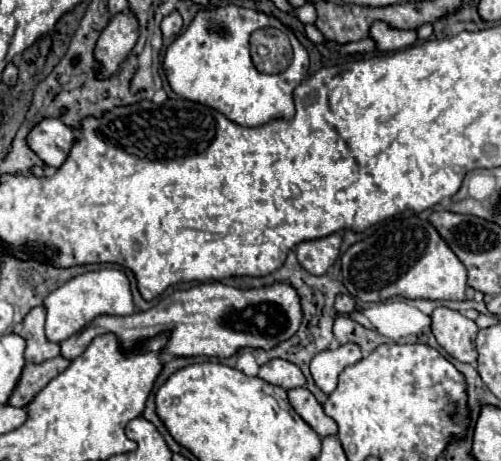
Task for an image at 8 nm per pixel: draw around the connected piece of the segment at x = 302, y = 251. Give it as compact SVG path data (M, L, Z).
M333 233L321 239L303 241L297 245L297 261L311 275L325 275L327 269L335 263L341 247L341 235Z

